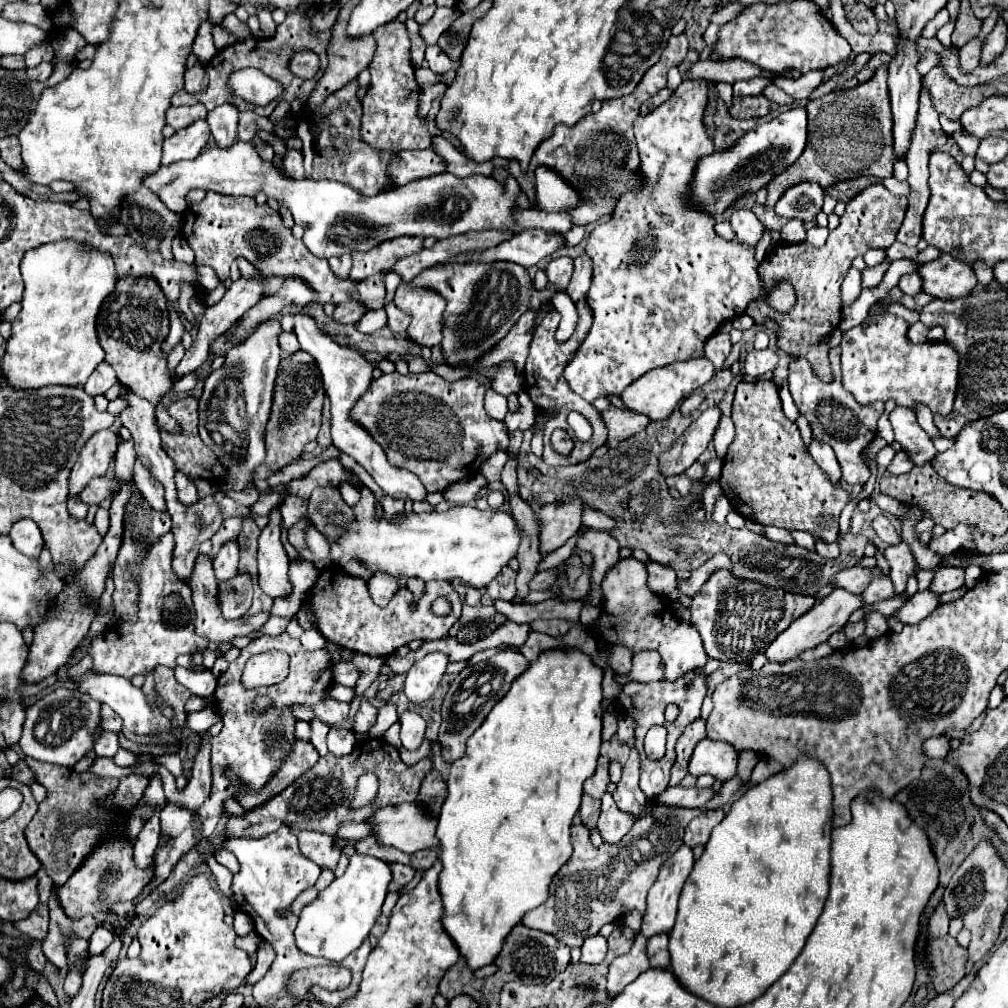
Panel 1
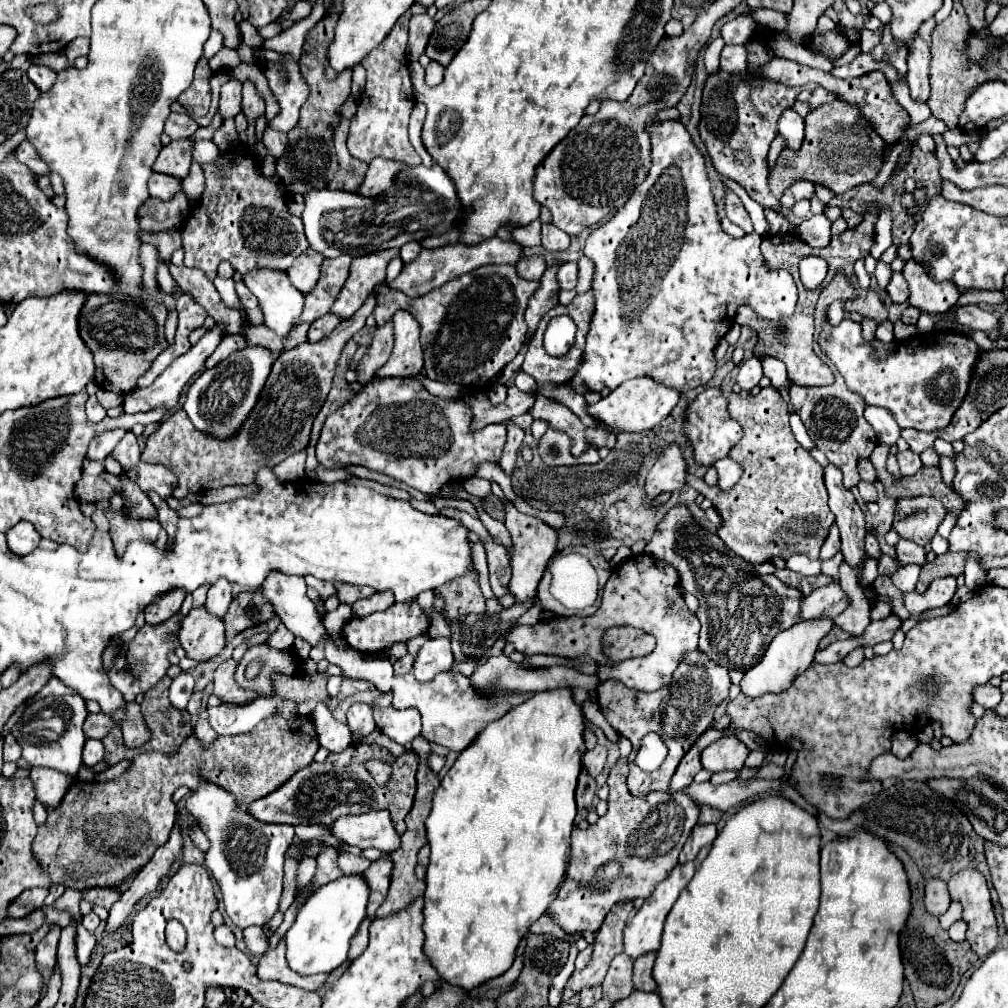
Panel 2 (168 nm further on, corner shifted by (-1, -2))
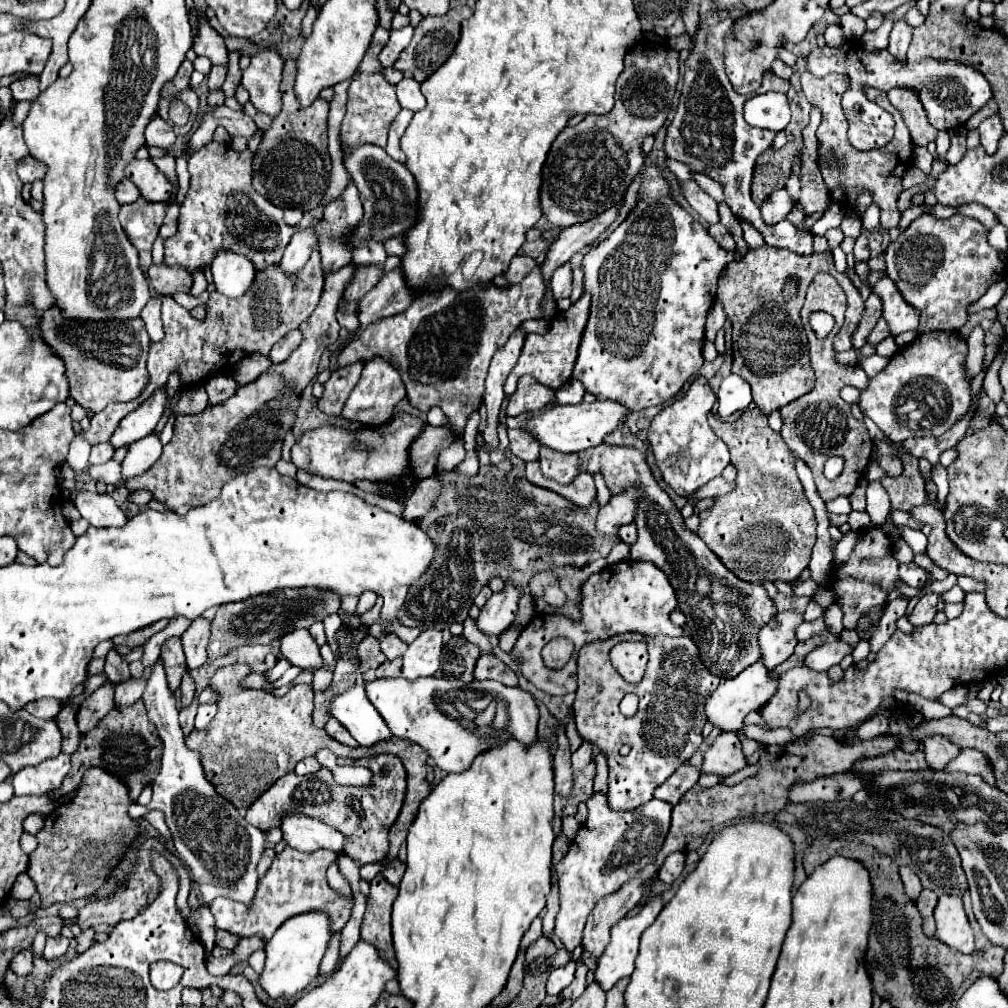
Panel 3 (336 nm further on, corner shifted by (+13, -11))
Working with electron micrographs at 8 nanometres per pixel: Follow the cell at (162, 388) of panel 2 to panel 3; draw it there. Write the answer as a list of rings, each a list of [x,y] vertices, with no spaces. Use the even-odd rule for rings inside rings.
[[[158,390],[144,404],[140,404],[134,412],[124,416],[122,422],[118,424],[118,430],[112,434],[110,444],[118,450],[122,446],[130,446],[132,442],[152,434],[154,426],[158,424],[162,416],[164,400],[166,400],[166,390]]]

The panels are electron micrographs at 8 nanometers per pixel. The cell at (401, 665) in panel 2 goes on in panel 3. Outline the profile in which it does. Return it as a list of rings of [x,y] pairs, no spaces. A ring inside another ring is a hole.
[[[386,660],[376,668],[376,678],[396,678],[400,676],[400,666],[402,666],[400,660]]]

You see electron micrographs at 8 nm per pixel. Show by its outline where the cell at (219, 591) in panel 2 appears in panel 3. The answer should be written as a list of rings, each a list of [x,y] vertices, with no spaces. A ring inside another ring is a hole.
[[[196,618],[190,628],[182,634],[182,646],[186,654],[186,666],[188,670],[200,668],[206,664],[206,644],[210,638],[210,622],[204,618]]]

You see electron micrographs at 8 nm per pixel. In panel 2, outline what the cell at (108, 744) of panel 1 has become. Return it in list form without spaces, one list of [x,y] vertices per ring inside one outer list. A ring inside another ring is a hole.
[[[88,739],[84,745],[84,759],[82,761],[90,767],[104,761],[104,743],[100,739]]]

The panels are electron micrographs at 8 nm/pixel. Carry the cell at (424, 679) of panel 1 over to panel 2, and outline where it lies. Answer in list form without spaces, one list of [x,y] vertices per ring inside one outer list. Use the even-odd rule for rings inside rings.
[[[444,637],[428,639],[416,655],[412,673],[420,683],[426,683],[426,681],[432,681],[432,677],[436,677],[438,673],[448,671],[452,661],[454,657],[452,657],[448,639]]]

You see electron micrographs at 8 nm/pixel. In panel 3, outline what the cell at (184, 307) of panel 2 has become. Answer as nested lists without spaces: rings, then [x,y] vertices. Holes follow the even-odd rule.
[[[314,248],[310,260],[298,274],[294,276],[284,276],[278,274],[278,266],[266,266],[266,270],[256,270],[256,278],[250,286],[250,290],[238,298],[226,298],[218,292],[212,292],[206,302],[206,318],[198,322],[196,318],[190,316],[188,310],[178,306],[170,296],[162,298],[162,320],[164,320],[164,332],[166,336],[150,344],[148,350],[148,374],[150,374],[150,384],[146,390],[136,398],[126,404],[110,404],[106,410],[96,414],[90,420],[90,428],[82,432],[82,436],[90,442],[108,442],[112,432],[116,430],[118,422],[132,410],[136,410],[150,394],[156,390],[164,388],[168,382],[168,376],[176,372],[180,376],[180,386],[200,386],[206,382],[210,376],[216,376],[224,372],[224,366],[234,368],[242,358],[250,354],[268,354],[270,348],[284,338],[290,330],[298,328],[300,322],[304,322],[314,308],[318,306],[320,294],[324,286],[324,274],[320,266],[320,254]]]

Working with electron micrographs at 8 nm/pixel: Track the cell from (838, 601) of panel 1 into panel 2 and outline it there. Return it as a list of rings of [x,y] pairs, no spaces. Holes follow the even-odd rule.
[[[820,617],[818,621],[800,621],[796,625],[792,625],[790,629],[784,629],[782,633],[778,633],[768,651],[764,653],[762,661],[748,669],[742,677],[742,691],[750,697],[756,697],[756,695],[762,695],[762,693],[768,693],[768,691],[784,691],[792,679],[796,679],[802,671],[806,671],[814,659],[814,653],[818,651],[818,643],[820,639],[830,633],[830,629],[834,627],[834,621],[832,619],[826,619],[826,617]]]

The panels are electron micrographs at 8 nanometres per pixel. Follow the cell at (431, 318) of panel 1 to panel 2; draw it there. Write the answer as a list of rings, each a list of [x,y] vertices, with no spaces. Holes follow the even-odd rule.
[[[396,311],[394,315],[394,351],[384,367],[380,367],[380,377],[412,377],[422,371],[424,351],[420,345],[420,323],[408,311]]]

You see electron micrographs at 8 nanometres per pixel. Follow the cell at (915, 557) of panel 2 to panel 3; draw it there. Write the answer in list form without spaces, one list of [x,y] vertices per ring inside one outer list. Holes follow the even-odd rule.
[[[914,562],[900,564],[900,576],[902,576],[902,580],[904,580],[908,586],[914,586],[914,588],[922,588],[922,586],[928,582],[926,570],[922,570],[920,566],[916,566]]]

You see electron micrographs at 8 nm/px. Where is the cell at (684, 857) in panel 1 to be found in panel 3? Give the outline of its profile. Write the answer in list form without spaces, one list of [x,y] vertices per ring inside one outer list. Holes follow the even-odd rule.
[[[654,896],[648,900],[648,904],[642,908],[640,914],[636,916],[630,916],[630,918],[622,918],[612,930],[610,930],[610,942],[608,946],[604,948],[604,952],[600,954],[598,962],[596,962],[596,970],[594,970],[594,980],[598,984],[602,984],[602,988],[608,992],[620,978],[626,978],[634,972],[634,960],[636,960],[636,954],[638,954],[638,942],[640,942],[640,936],[642,932],[656,920],[656,916],[660,914],[662,910],[662,896]]]

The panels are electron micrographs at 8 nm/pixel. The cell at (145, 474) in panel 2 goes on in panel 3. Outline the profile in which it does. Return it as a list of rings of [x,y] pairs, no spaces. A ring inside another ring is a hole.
[[[106,462],[98,466],[88,466],[86,468],[92,480],[102,480],[104,484],[118,484],[120,482],[120,464],[118,462]]]

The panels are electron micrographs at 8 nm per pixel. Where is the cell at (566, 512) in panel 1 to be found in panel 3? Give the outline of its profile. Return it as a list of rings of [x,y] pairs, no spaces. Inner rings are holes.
[[[506,584],[504,592],[492,594],[492,598],[486,602],[480,616],[476,618],[478,630],[488,636],[500,636],[514,622],[520,596],[522,590],[514,588],[512,584]]]

